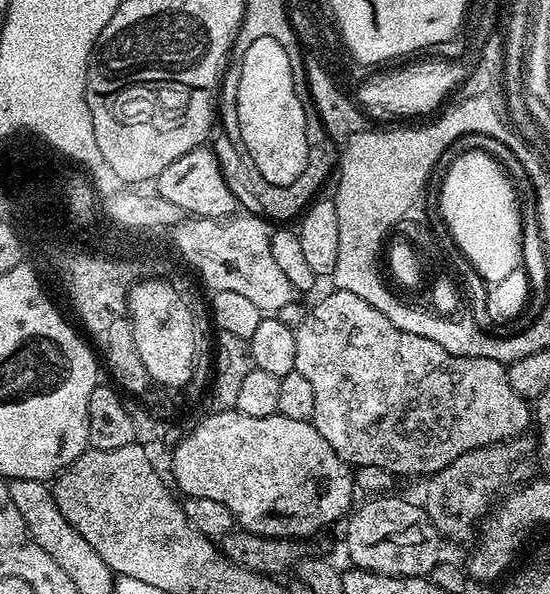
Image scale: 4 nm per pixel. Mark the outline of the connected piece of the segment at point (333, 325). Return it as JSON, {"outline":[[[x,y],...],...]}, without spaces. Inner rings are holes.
{"outline":[[[338,288],[333,291],[328,293],[315,308],[311,307],[307,311],[304,322],[300,322],[300,326],[294,329],[294,337],[296,338],[294,371],[304,374],[304,378],[308,378],[308,383],[312,385],[312,391],[316,398],[316,410],[312,421],[314,429],[322,435],[324,442],[328,442],[328,446],[332,446],[334,453],[341,460],[346,461],[347,465],[357,467],[378,466],[386,469],[391,474],[399,472],[402,476],[416,474],[422,476],[421,478],[429,478],[435,472],[447,468],[453,460],[460,458],[468,450],[512,440],[515,436],[523,435],[529,424],[531,427],[531,405],[523,396],[516,394],[516,390],[512,390],[506,373],[507,365],[503,361],[472,356],[468,360],[470,368],[422,368],[424,341],[420,338],[420,334],[408,334],[408,330],[400,330],[400,326],[392,326],[392,322],[388,322],[388,318],[384,318],[384,314],[380,314],[380,310],[376,310],[376,306],[364,302],[364,298],[356,298],[356,294],[352,294],[348,290]],[[457,420],[462,420],[462,444],[418,444],[429,432],[438,432],[441,428],[450,428]]]}

